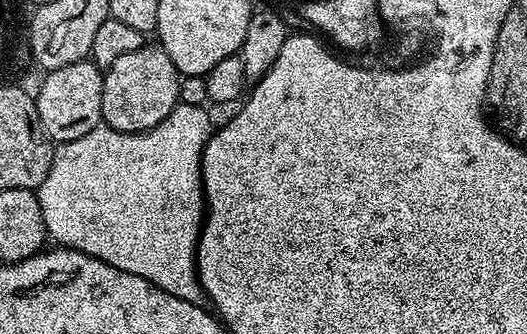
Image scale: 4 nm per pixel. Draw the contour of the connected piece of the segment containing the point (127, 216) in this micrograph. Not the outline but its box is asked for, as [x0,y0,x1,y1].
[38,102,213,303]

